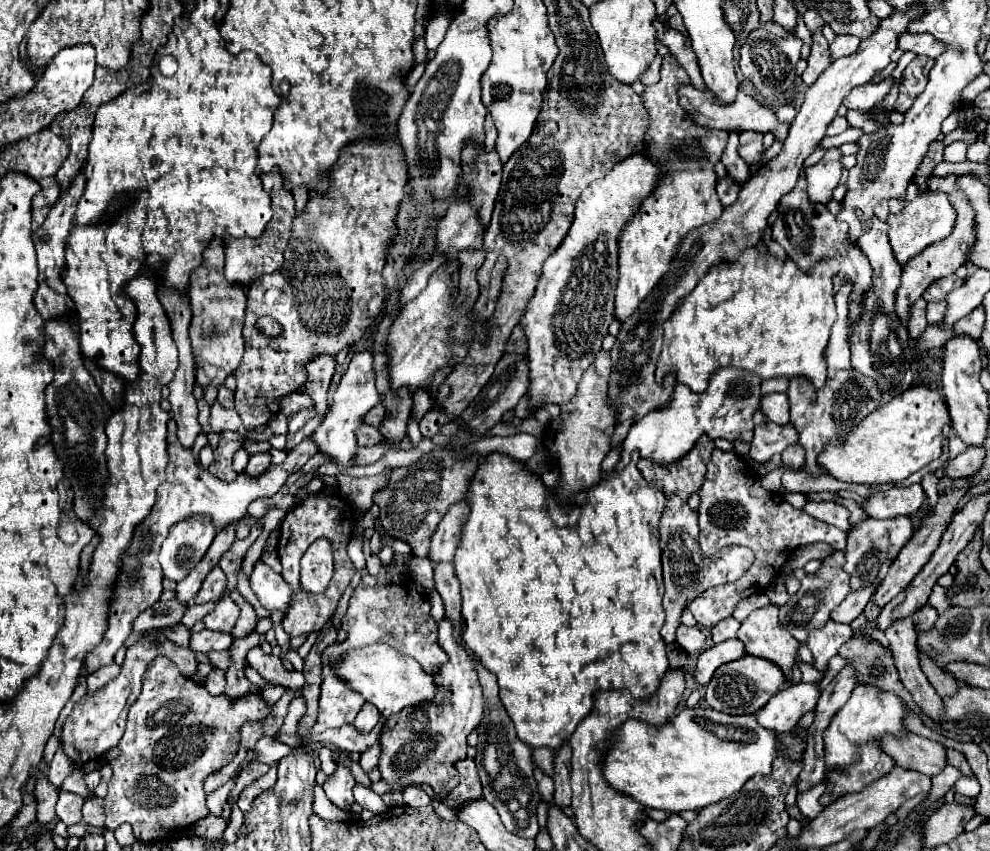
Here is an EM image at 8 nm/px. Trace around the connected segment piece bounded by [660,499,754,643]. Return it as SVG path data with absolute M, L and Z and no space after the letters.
M678 499L666 501L666 509L660 519L660 547L662 547L662 567L664 567L664 611L666 623L662 627L662 639L666 643L676 641L676 629L680 627L680 615L684 613L686 605L700 595L702 591L710 589L712 585L732 583L744 575L750 567L754 553L746 547L724 547L716 555L708 557L702 553L698 545L698 515L688 507L688 503L678 503Z

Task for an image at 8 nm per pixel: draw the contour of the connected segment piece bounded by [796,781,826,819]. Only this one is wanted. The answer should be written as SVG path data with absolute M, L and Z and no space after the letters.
M822 781L818 787L814 787L814 791L806 791L806 795L798 795L796 805L802 811L802 815L806 815L808 819L814 819L814 815L818 815L818 811L822 811L822 805L818 803L818 799L824 791L826 791L826 785Z

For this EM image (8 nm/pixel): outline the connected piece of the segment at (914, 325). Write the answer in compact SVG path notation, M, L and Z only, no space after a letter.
M918 299L918 303L914 303L914 307L910 309L910 321L908 321L908 333L912 339L918 339L926 327L928 327L928 321L926 321L926 301L924 299Z

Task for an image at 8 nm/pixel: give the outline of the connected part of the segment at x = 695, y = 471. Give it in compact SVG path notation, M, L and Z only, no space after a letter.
M702 435L702 439L698 439L698 447L694 447L694 451L690 451L690 455L682 459L682 463L674 463L674 467L654 467L654 463L640 459L638 469L642 471L646 481L662 479L666 499L680 497L682 501L688 501L690 495L702 489L702 483L706 479L706 465L712 451L712 439L706 439L706 435Z

